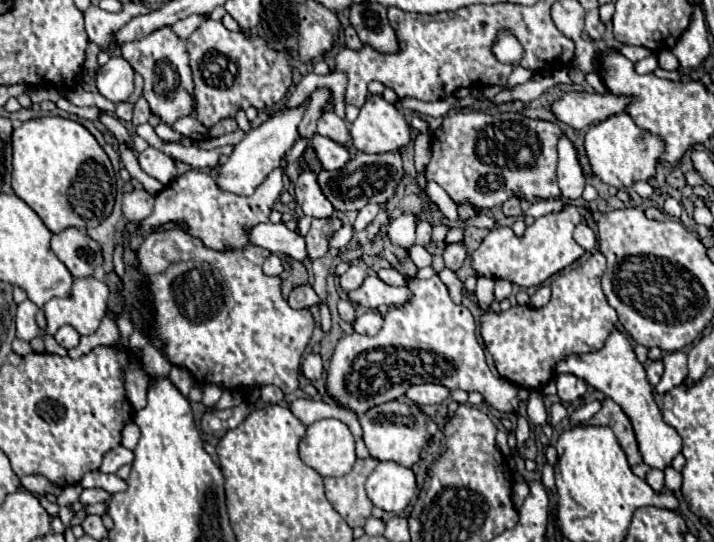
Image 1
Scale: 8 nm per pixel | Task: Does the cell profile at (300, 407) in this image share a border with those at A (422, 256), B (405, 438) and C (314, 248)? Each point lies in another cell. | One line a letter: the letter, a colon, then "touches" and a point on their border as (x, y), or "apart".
A: apart
B: touches (361, 427)
C: apart

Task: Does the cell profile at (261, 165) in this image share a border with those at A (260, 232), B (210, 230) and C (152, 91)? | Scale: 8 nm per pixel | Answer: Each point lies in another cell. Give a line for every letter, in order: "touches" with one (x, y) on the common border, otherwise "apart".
A: apart
B: touches (242, 194)
C: apart

